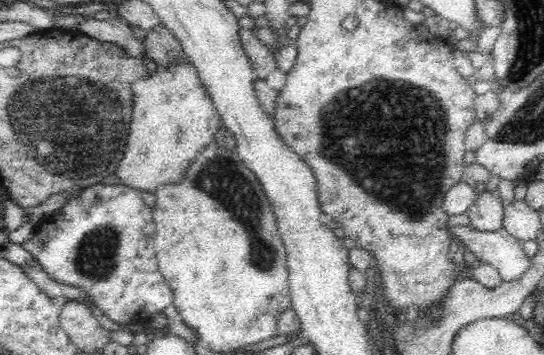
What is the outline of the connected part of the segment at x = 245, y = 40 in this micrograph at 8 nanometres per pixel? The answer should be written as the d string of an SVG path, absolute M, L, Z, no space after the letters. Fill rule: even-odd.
M239 27L238 36L242 48L252 65L254 79L264 80L277 69L277 64L275 64L275 58L271 54L271 50L249 28Z

